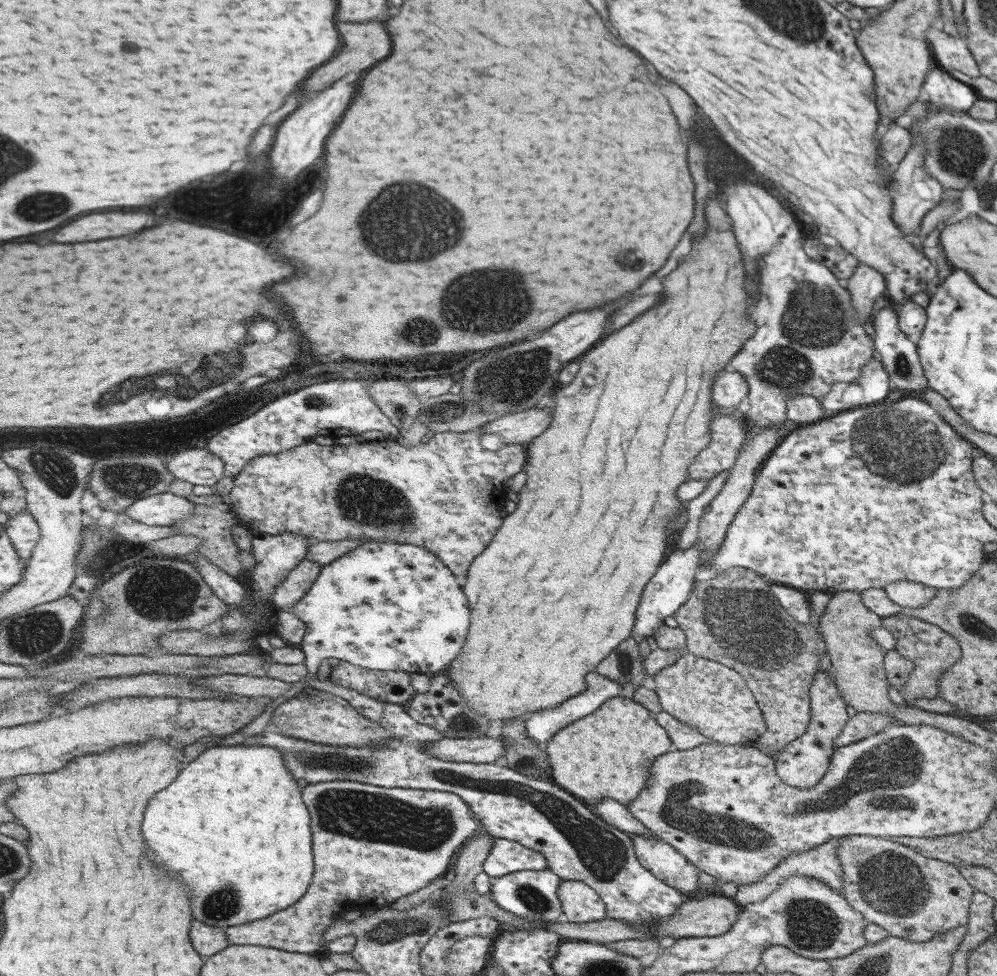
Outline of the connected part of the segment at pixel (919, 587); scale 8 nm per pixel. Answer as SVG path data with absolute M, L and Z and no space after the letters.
M898 580L882 586L885 595L893 603L905 608L917 608L927 604L936 593L936 588L923 584Z

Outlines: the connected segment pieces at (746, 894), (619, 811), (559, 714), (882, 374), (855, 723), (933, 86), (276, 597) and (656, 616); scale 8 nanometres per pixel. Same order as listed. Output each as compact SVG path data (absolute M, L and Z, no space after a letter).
M838 838L829 839L825 841L823 845L814 846L806 851L791 853L789 856L783 858L771 872L764 874L763 880L743 883L737 886L737 891L733 897L734 901L738 905L750 904L750 902L761 902L768 894L772 894L786 878L797 875L814 878L826 884L833 891L841 894L842 884L844 884L844 880L842 879L844 872L842 871L841 862L838 860L838 852L836 851L836 848L838 848L837 839Z
M603 797L593 805L604 822L615 827L616 830L629 836L655 837L655 834L651 834L641 822L634 818L625 805L618 803L615 799Z
M594 670L587 674L587 689L579 695L561 702L555 708L528 714L524 720L526 735L538 745L545 745L550 738L570 722L588 716L609 698L621 696L621 684L615 683Z
M872 360L855 383L834 382L832 390L819 398L824 416L835 416L843 410L863 407L883 400L889 394L887 372L878 362Z
M856 713L852 718L848 718L841 734L834 738L833 748L851 745L853 742L866 739L893 723L894 720L886 713Z
M943 68L933 69L924 82L925 99L929 105L947 111L949 114L962 113L978 98L981 98L969 85L961 83Z
M309 556L288 574L288 577L273 592L273 604L282 610L291 610L312 589L315 581L320 577L322 566Z
M691 545L689 548L674 550L669 554L668 560L656 570L645 586L640 606L636 610L636 622L632 634L636 643L643 640L643 637L653 634L665 616L672 616L688 600L694 584L693 574L698 566L700 566L700 548Z

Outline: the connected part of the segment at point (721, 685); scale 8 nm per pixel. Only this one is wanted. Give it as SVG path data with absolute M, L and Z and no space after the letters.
M685 652L673 664L656 672L652 679L655 684L653 692L657 696L661 711L673 716L678 722L695 728L709 742L729 745L747 744L749 741L756 741L767 732L767 723L752 692L748 686L745 686L745 678L739 671L723 663Z

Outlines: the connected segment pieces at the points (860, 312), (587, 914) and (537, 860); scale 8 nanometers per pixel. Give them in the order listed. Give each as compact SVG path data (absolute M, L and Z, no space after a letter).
M860 264L853 270L845 288L849 291L850 303L856 310L858 321L867 320L875 298L885 294L885 283L879 272L875 272L865 264Z
M560 879L556 890L563 919L569 922L593 922L606 918L604 901L587 883Z
M493 838L482 864L482 871L493 875L494 879L522 870L534 871L547 868L547 859L544 855L506 838Z

